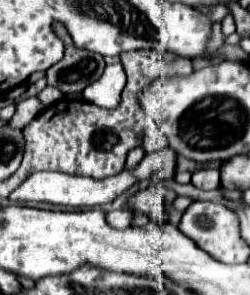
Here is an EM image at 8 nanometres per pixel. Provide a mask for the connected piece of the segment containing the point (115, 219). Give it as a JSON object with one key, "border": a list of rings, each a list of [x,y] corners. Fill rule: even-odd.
{"border":[[[115,210],[106,213],[108,224],[115,228],[128,227],[131,224],[133,217],[134,213],[130,210]]]}

